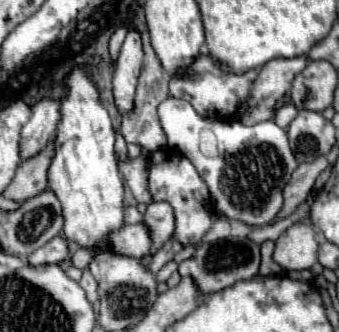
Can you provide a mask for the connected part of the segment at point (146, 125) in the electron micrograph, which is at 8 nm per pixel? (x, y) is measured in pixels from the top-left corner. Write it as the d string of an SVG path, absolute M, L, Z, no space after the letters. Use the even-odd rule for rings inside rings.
M148 31L142 33L142 41L144 41L144 53L146 55L144 55L144 65L142 65L142 71L140 71L140 77L138 77L134 109L122 115L120 131L122 131L122 135L124 135L124 139L128 143L142 145L142 155L144 157L150 157L156 149L166 145L166 137L164 137L164 131L160 127L160 121L158 121L158 115L156 115L156 107L158 107L158 103L162 103L168 97L168 73L162 69L162 63L158 61L158 57L156 57L156 53L154 53L154 49L150 45Z

